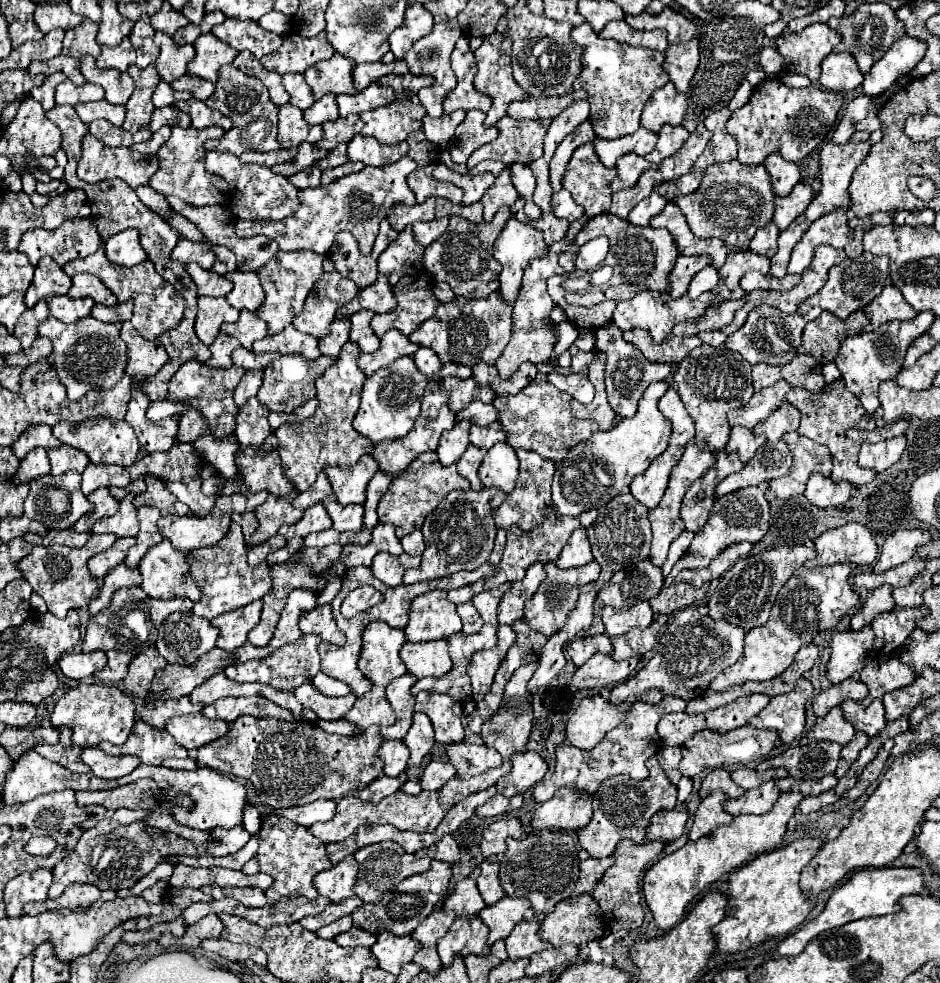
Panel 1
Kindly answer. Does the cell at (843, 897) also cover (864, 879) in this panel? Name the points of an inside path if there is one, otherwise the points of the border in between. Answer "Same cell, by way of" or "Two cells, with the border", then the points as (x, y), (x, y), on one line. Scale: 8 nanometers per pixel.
Same cell, by way of (855, 891)

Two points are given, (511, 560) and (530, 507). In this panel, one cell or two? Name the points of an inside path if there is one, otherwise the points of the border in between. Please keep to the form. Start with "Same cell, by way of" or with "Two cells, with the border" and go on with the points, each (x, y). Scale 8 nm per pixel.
Two cells, with the border (507, 531), (508, 528), (517, 526), (522, 532), (533, 532), (544, 523), (547, 513), (554, 510)

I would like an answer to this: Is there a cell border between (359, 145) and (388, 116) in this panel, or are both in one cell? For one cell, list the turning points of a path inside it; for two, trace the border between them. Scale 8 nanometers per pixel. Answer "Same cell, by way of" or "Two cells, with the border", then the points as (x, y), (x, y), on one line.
Two cells, with the border (361, 133), (364, 136), (375, 138), (380, 144), (396, 145), (398, 142), (406, 140)

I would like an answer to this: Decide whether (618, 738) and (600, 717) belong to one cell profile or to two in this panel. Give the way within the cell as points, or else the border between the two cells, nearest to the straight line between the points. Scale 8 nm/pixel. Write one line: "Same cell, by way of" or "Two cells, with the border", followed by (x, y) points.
Two cells, with the border (566, 742), (576, 748), (580, 748), (580, 750), (593, 750), (610, 730), (616, 728), (625, 717), (628, 717), (631, 705), (633, 704)

